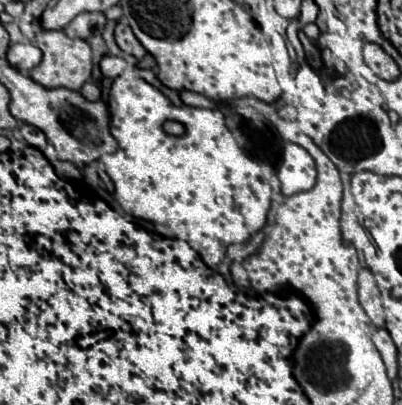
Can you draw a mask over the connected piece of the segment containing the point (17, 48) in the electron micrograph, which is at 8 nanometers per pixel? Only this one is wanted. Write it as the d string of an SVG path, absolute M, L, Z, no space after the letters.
M11 44L9 52L7 52L9 64L23 74L27 74L35 66L39 66L41 58L43 58L43 52L33 44Z

